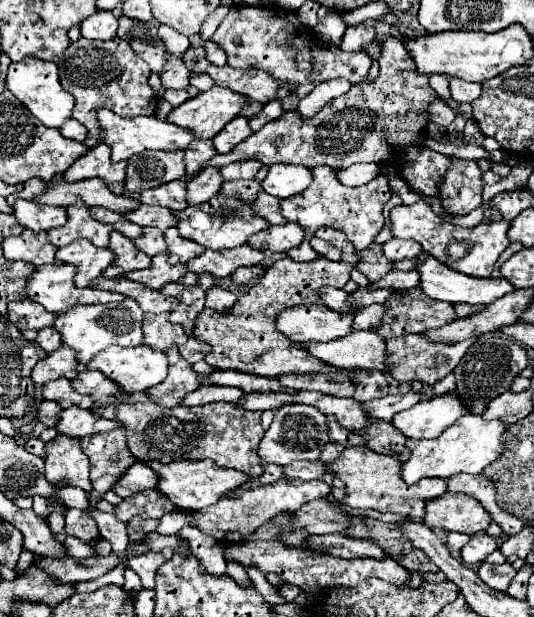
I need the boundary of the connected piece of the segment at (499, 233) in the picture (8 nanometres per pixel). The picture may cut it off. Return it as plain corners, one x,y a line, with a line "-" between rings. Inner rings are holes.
423,200
415,202
411,206
405,206
405,204
395,206
391,210
391,224
393,224
393,236
395,238
417,240
417,242
421,242
423,250
429,252
431,256
435,256
439,262
447,264
449,268
453,268
457,272
479,276
479,278
491,276
497,258
511,244
511,240
507,236
507,230
511,224
507,220
481,222
473,228
461,228
461,226
453,226
445,218
437,216
431,210
431,206

